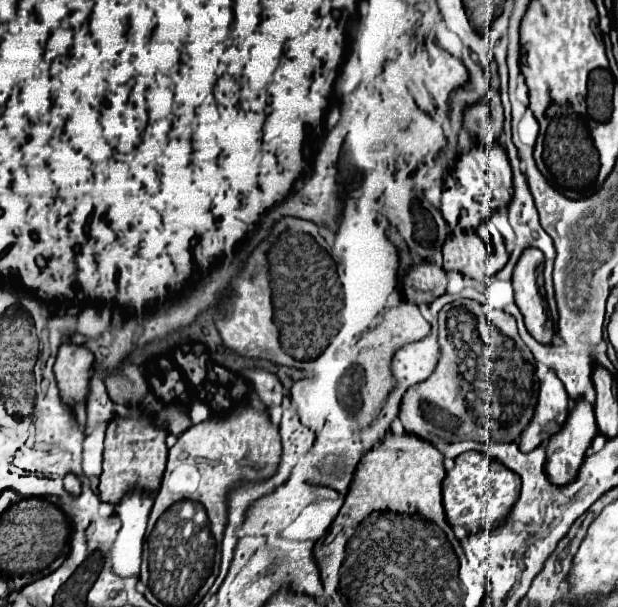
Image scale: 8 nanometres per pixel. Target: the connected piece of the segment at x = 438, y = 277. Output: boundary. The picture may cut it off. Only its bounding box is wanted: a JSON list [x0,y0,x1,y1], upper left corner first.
[403,262,447,304]

